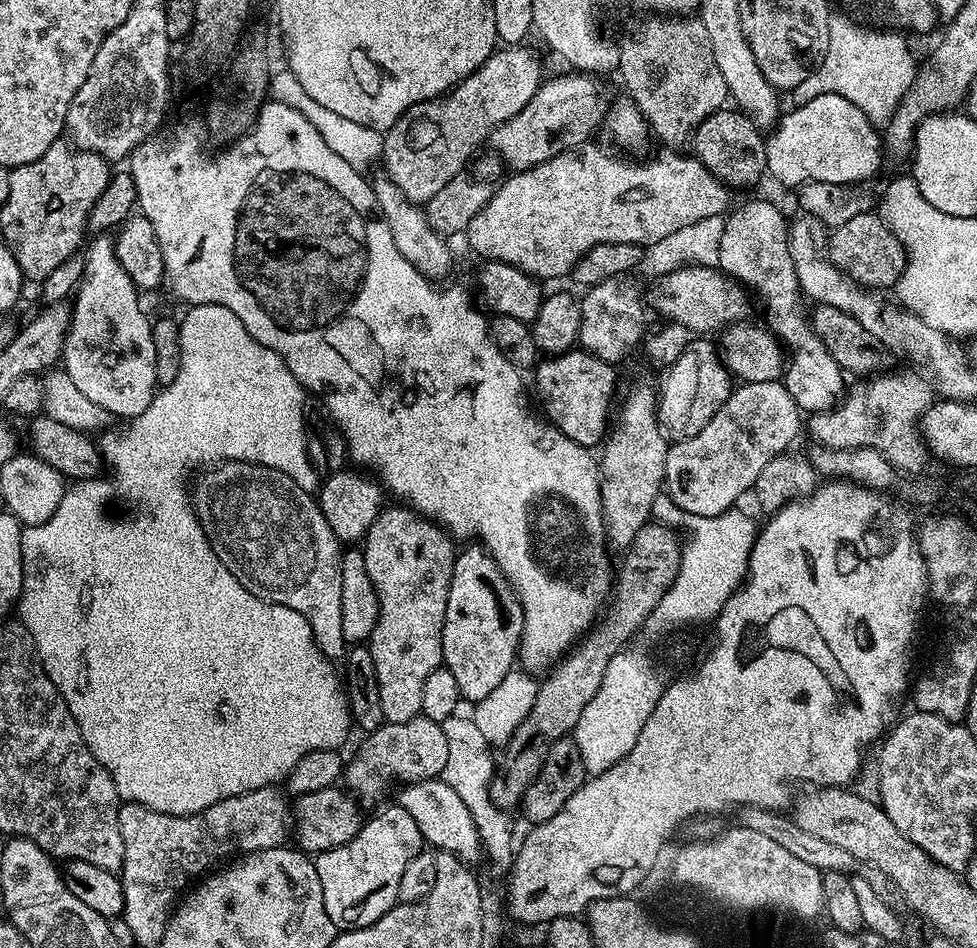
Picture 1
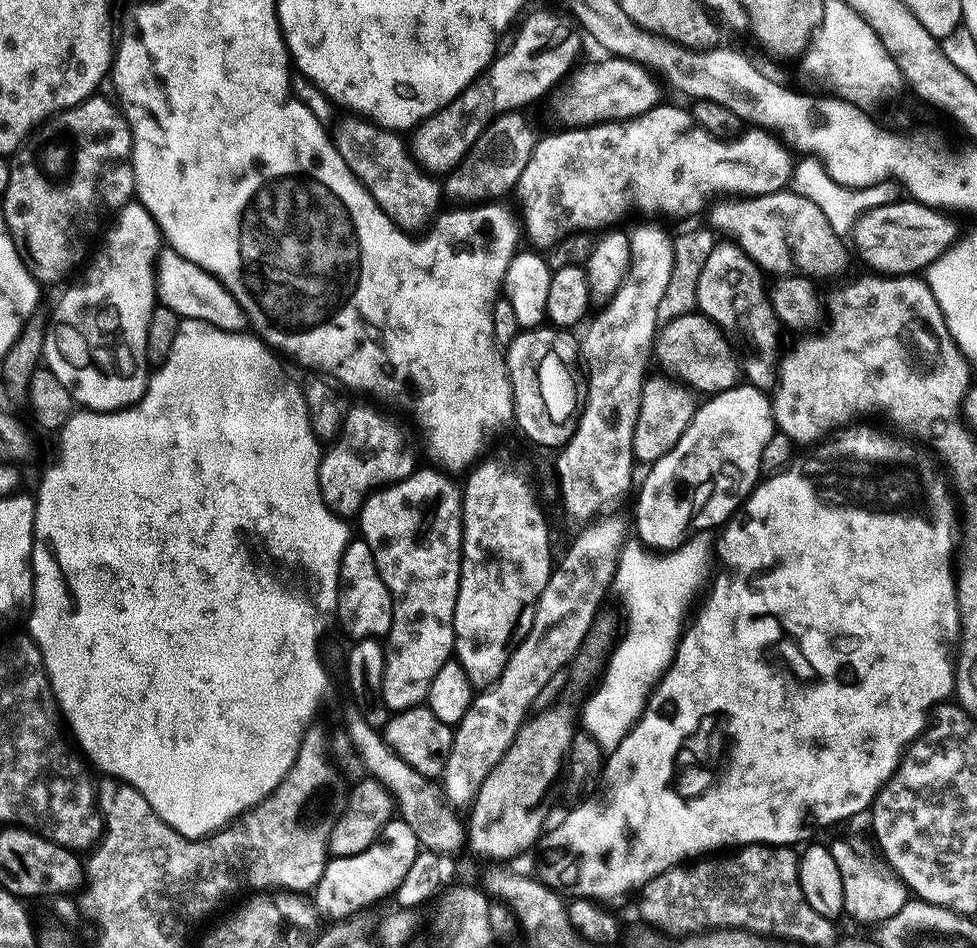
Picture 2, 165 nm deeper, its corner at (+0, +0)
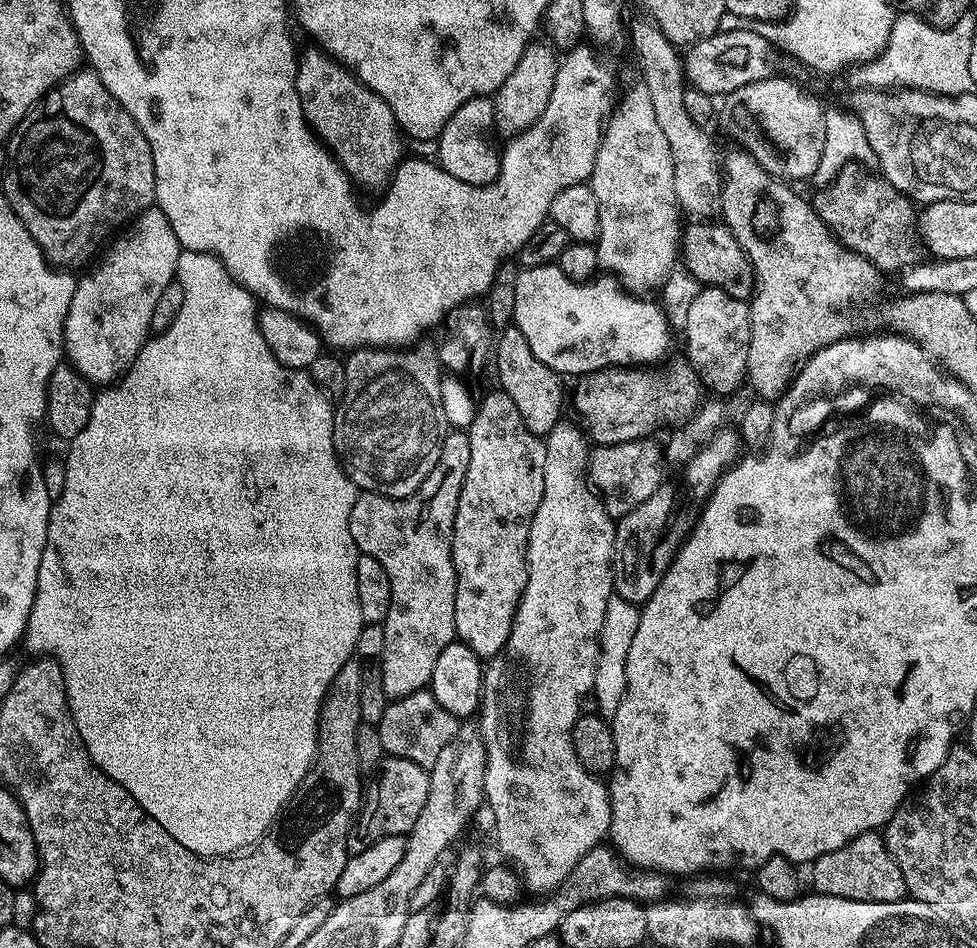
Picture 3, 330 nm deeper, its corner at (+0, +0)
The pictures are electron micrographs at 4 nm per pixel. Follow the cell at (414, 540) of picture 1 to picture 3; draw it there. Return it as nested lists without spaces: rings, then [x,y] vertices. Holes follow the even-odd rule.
[[[452,430],[441,439],[440,455],[436,464],[421,484],[411,489],[409,496],[397,498],[392,494],[364,492],[357,495],[354,510],[350,510],[350,534],[357,549],[363,555],[374,558],[386,570],[390,578],[390,610],[382,621],[386,634],[386,646],[378,667],[382,674],[382,690],[386,690],[389,701],[401,700],[415,692],[423,692],[432,683],[434,665],[446,646],[456,640],[454,626],[454,598],[456,597],[456,571],[452,561],[452,531],[458,510],[458,498],[470,466],[470,438],[467,431]]]

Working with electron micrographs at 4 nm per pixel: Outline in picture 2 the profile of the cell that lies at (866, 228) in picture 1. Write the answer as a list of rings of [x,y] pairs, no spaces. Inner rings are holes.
[[[900,198],[867,212],[852,229],[850,240],[856,243],[857,254],[875,273],[887,276],[916,274],[927,269],[956,243],[956,224],[948,216],[951,215],[947,211],[919,204],[911,198]]]

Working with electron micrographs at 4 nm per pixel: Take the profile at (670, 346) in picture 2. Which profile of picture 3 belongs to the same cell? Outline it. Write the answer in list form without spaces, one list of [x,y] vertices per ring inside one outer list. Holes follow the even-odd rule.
[[[683,359],[668,364],[665,368],[658,366],[617,366],[615,368],[603,368],[601,372],[589,372],[587,376],[579,377],[576,388],[576,408],[588,422],[587,431],[592,432],[591,439],[597,445],[621,444],[631,440],[642,440],[651,437],[652,432],[659,428],[675,430],[682,424],[687,424],[702,407],[700,390],[702,383],[695,369]]]

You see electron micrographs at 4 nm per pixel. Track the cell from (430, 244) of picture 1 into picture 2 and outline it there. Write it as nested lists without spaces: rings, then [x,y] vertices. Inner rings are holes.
[[[344,114],[337,122],[336,129],[334,127],[331,129],[330,135],[346,166],[350,166],[358,182],[362,182],[362,186],[372,195],[377,206],[399,228],[423,229],[433,219],[441,207],[439,206],[440,198],[442,199],[441,181],[421,168],[412,156],[405,137],[404,140],[400,137],[403,135],[390,128],[380,128],[372,121],[355,114]]]

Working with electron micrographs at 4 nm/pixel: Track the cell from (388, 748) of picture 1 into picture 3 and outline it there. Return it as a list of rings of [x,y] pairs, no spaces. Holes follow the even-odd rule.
[[[425,690],[391,701],[386,706],[386,714],[382,714],[378,733],[383,751],[387,755],[406,758],[430,770],[434,762],[438,762],[438,754],[442,754],[443,748],[456,736],[461,726],[458,717],[450,714],[450,710],[445,710],[431,690]]]

